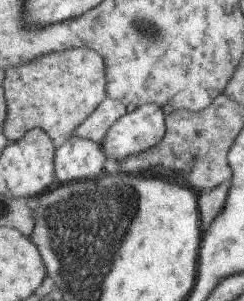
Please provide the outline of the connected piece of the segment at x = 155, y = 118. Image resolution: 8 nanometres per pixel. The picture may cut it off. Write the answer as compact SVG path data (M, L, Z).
M146 104L136 108L134 112L128 112L126 116L122 116L108 132L106 140L102 142L102 148L108 156L108 172L110 170L118 170L118 164L122 166L122 162L126 162L128 158L140 156L142 152L150 152L152 148L156 148L158 144L164 142L164 138L168 136L168 114L164 114L162 106L158 104Z

